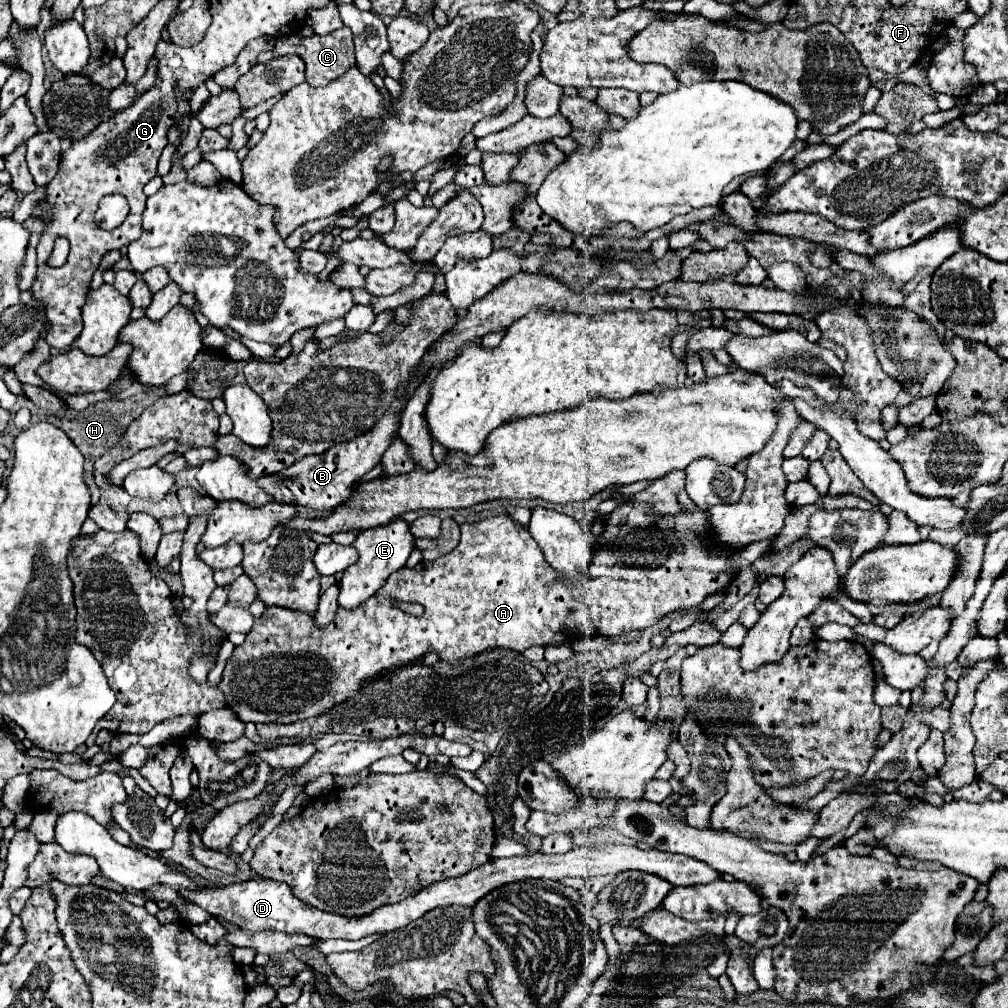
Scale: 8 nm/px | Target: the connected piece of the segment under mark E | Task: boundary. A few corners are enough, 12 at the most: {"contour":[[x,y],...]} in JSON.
{"contour":[[407,522],[359,532],[343,572],[339,606],[361,606],[405,566]]}

